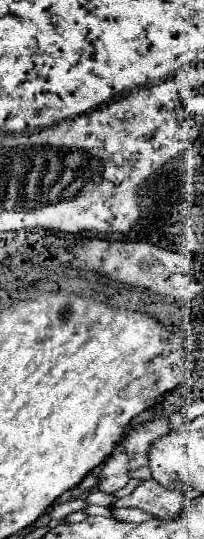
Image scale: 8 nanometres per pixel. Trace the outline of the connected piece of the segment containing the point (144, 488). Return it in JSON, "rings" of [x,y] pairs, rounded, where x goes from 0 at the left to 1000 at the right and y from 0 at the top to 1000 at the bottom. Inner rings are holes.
{"rings":[[[730,889],[730,892],[691,892],[642,918],[574,926],[564,937],[672,941],[740,952],[770,963],[868,963],[887,959],[907,918],[887,911],[799,907],[760,889]]]}

